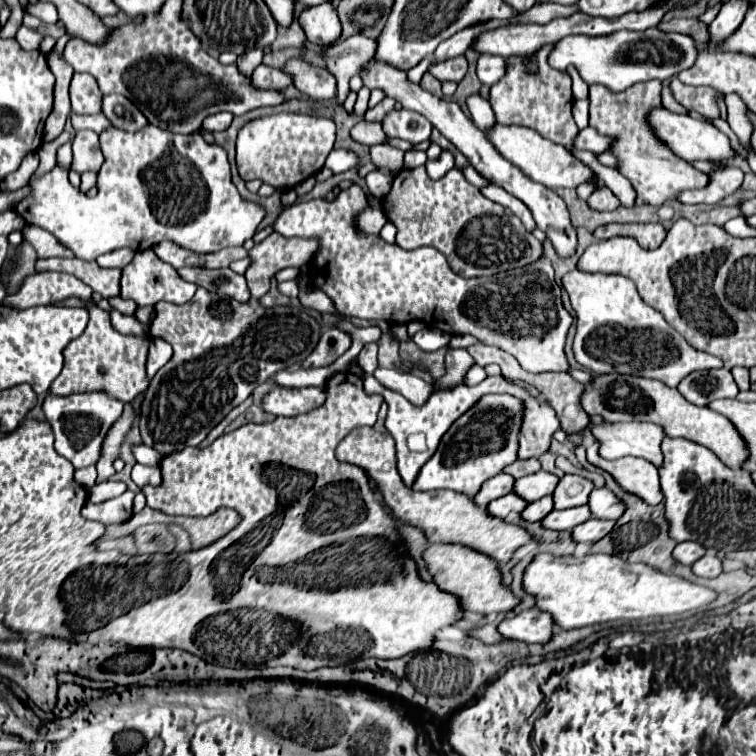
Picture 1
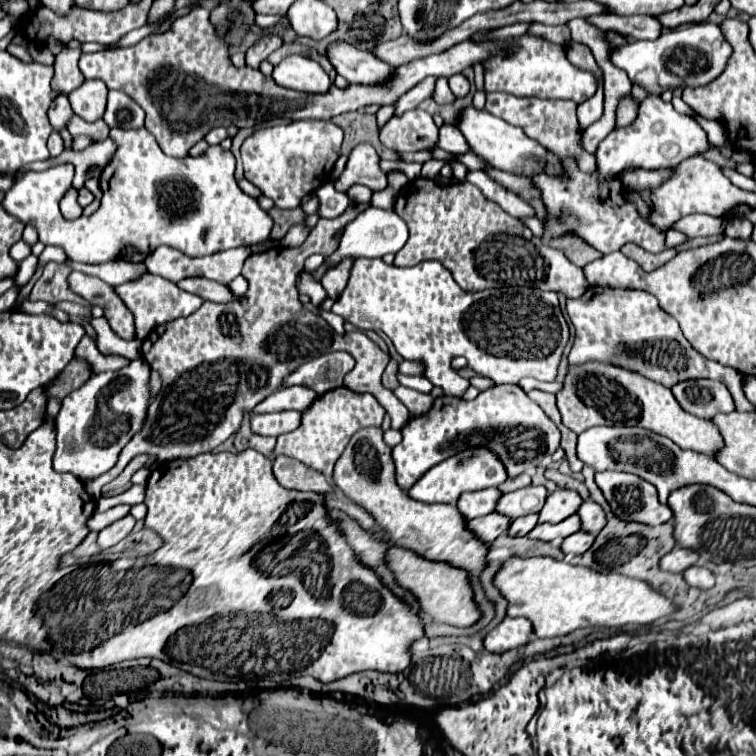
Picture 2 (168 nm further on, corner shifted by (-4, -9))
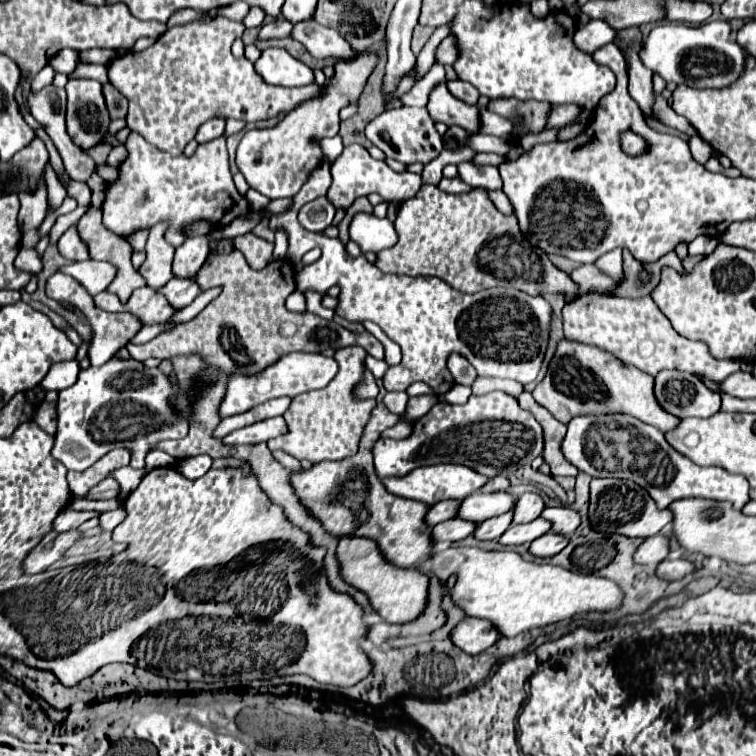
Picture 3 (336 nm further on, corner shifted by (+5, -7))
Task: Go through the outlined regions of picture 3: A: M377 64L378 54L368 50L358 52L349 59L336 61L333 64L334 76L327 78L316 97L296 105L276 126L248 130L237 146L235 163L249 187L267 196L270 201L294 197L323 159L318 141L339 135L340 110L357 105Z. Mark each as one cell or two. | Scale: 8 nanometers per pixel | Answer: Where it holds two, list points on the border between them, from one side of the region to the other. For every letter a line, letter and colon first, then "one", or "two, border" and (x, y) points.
A: one

